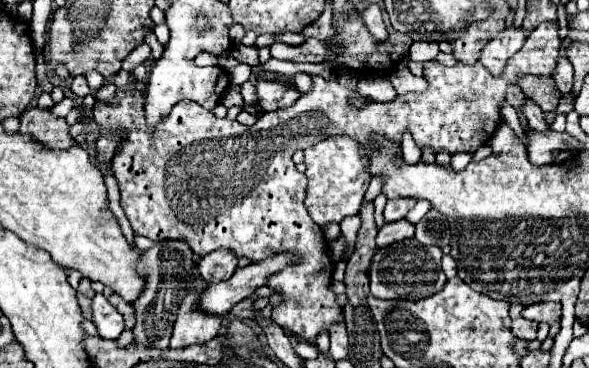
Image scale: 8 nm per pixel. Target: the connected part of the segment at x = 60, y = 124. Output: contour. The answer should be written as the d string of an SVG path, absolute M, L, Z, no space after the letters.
M29 106L21 116L21 134L29 134L35 142L49 150L67 150L75 146L75 138L69 134L69 124L65 118L53 116L51 110L39 106Z

